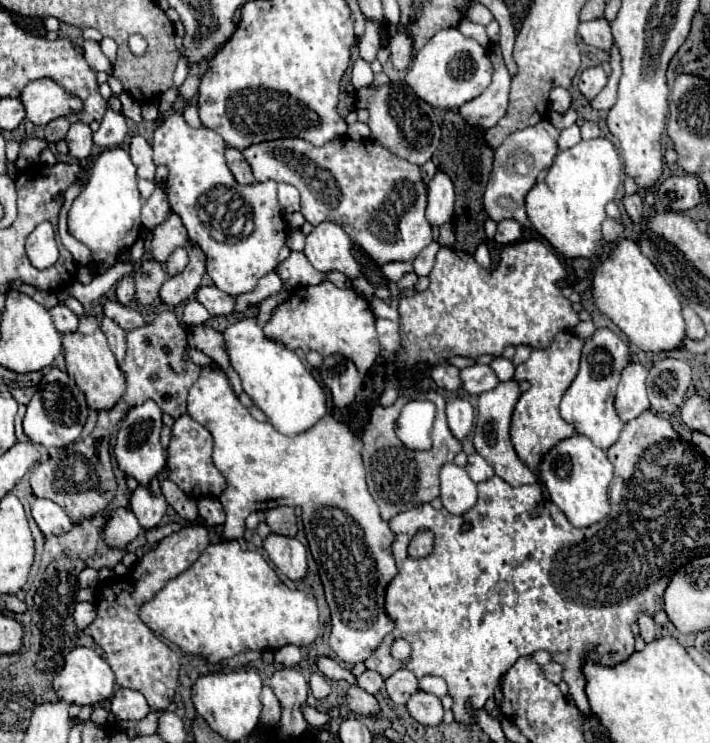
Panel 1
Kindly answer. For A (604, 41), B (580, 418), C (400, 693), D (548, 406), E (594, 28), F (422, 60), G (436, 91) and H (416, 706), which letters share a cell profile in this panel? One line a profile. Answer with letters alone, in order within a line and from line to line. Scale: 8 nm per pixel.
A E
B
C
D
F G
H

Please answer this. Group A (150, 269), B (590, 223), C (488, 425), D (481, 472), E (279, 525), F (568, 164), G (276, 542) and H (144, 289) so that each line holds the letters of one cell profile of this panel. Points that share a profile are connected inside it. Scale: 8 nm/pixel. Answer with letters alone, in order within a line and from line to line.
A H
B F
C
D
E
G

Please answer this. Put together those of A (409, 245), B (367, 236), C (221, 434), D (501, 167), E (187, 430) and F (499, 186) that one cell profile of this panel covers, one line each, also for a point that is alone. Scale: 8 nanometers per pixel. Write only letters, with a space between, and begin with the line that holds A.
A B
C
D F
E

